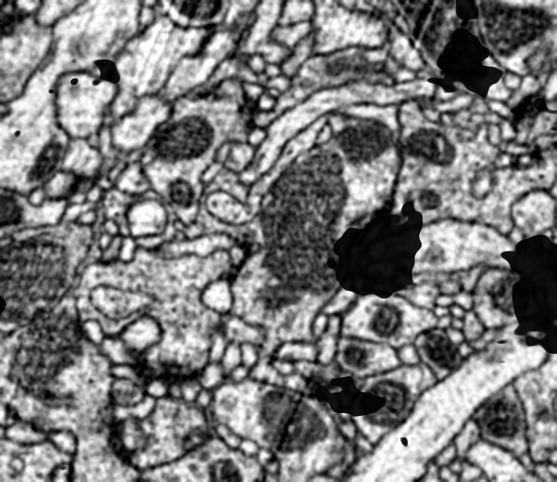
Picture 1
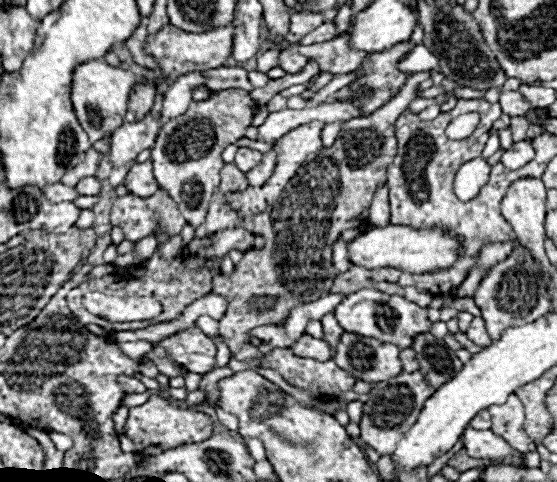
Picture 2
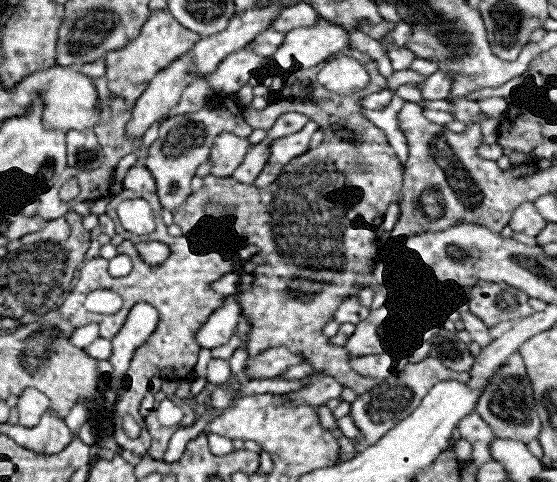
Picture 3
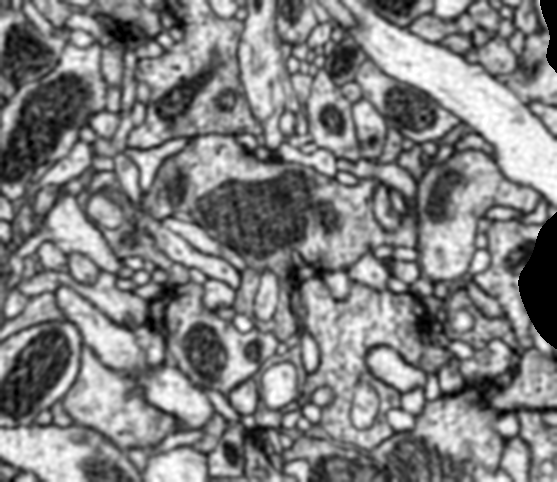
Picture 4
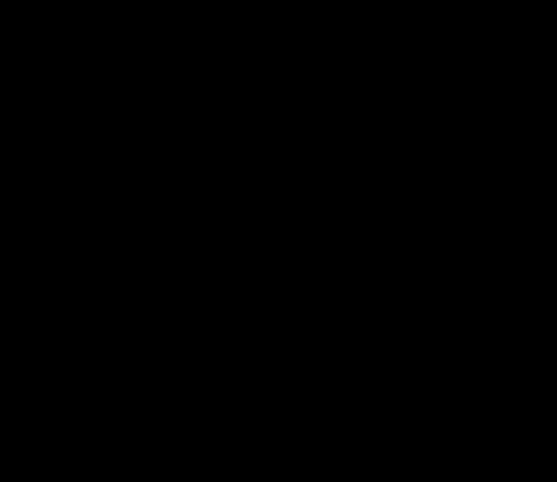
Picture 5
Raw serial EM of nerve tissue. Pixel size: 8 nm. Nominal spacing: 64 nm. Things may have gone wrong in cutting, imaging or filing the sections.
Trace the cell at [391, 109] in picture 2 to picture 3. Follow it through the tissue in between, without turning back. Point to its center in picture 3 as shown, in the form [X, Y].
[316, 227]

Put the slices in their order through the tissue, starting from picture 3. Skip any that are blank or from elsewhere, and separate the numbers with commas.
3, 4, 1, 2

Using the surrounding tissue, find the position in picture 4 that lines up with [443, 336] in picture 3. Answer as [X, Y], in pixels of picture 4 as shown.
[330, 65]

